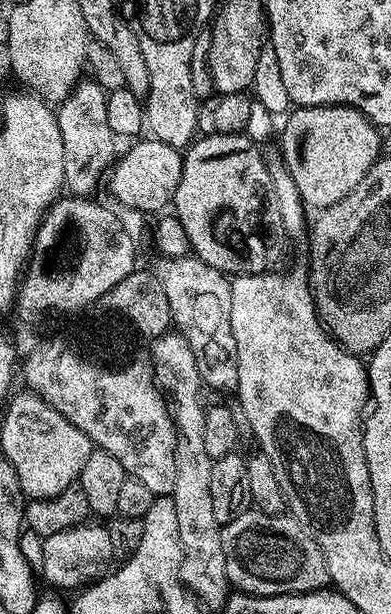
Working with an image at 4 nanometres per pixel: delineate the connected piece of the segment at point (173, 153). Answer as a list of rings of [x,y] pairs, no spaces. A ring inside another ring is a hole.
[[[156,140],[141,141],[134,141],[130,145],[134,146],[113,162],[107,174],[107,186],[109,182],[109,190],[113,193],[114,200],[122,202],[129,210],[161,212],[172,203],[173,193],[181,175],[183,154],[176,146],[168,146]]]

